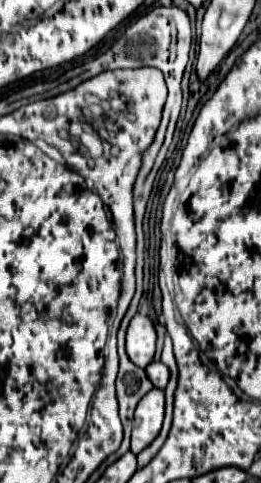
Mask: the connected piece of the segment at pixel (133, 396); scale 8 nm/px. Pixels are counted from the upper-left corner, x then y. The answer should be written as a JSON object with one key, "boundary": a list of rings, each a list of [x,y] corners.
{"boundary":[[[122,335],[118,339],[118,355],[120,355],[120,371],[118,371],[118,379],[116,379],[116,395],[118,395],[118,403],[120,403],[120,419],[124,425],[124,441],[122,441],[122,447],[114,455],[110,455],[112,461],[122,457],[130,449],[130,425],[132,425],[134,409],[136,409],[138,401],[152,389],[152,383],[146,377],[144,369],[136,367],[128,359],[128,355],[124,351]]]}

